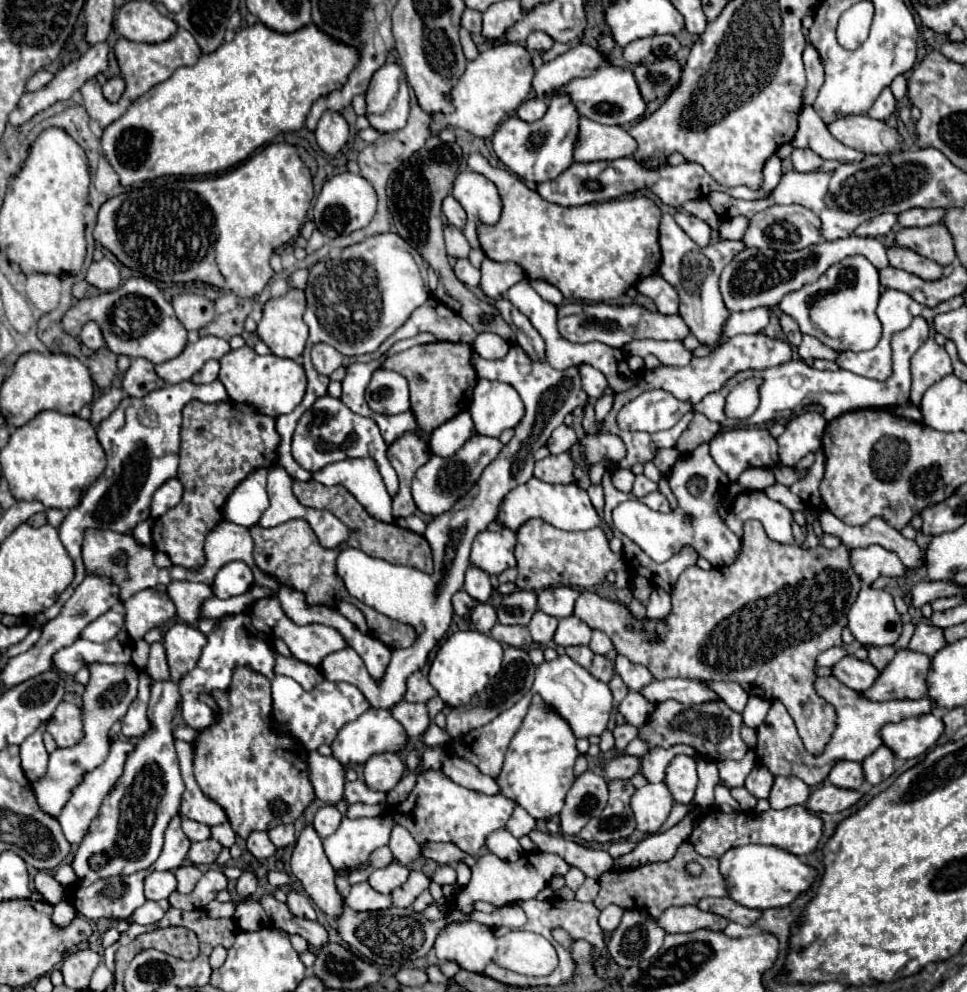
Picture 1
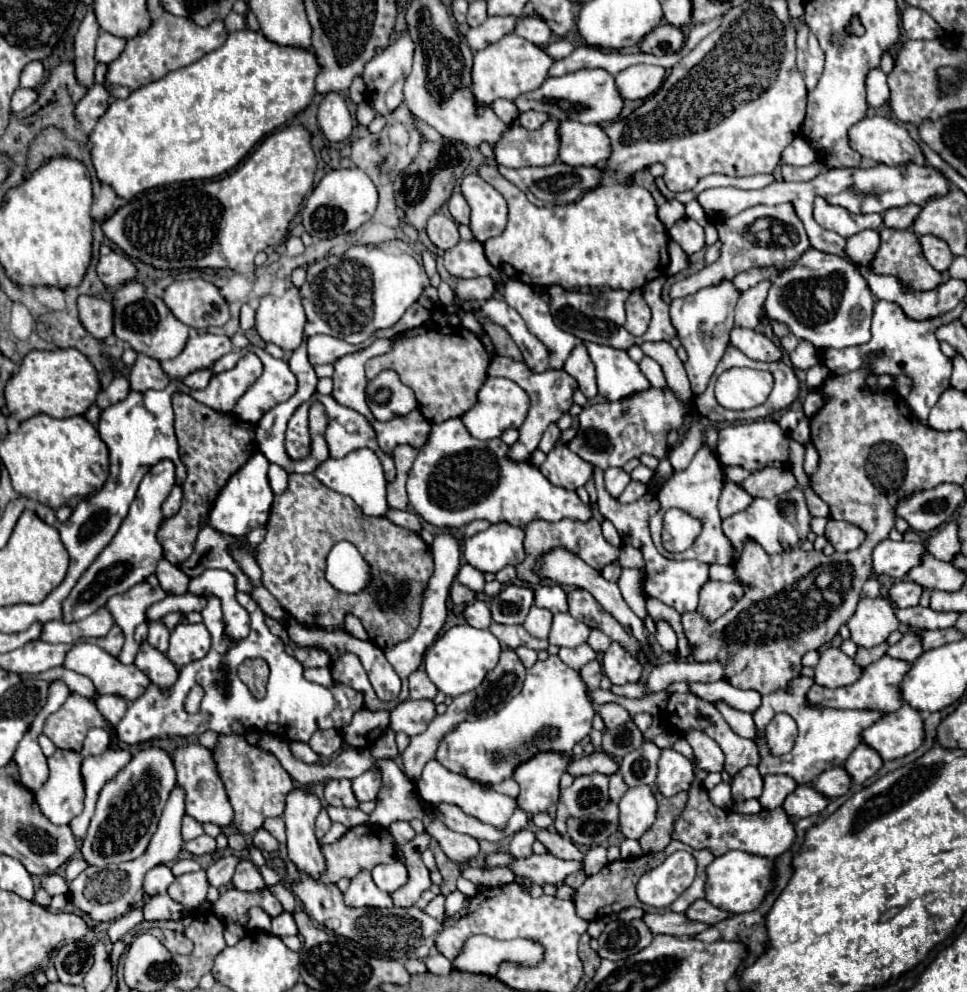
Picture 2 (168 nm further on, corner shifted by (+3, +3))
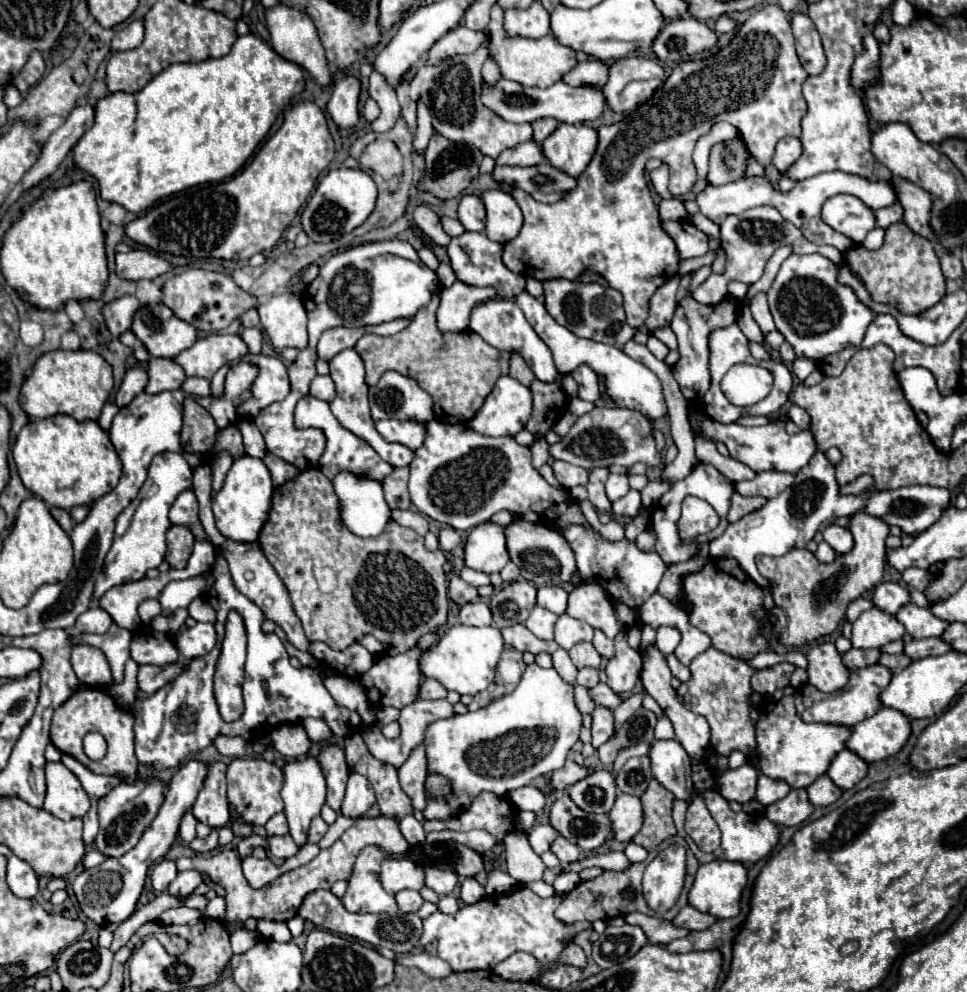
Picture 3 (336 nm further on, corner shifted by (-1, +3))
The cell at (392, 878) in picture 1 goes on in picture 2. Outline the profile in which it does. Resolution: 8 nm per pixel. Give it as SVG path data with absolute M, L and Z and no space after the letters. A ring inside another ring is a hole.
M388 863L388 865L376 865L372 869L374 883L380 891L394 893L398 887L402 887L408 881L408 871L404 863Z

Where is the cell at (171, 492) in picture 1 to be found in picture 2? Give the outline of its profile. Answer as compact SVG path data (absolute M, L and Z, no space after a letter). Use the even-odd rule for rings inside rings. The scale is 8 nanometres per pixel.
M174 485L172 491L170 491L170 495L166 497L166 501L162 503L162 513L164 513L164 517L172 517L174 513L178 513L180 501L182 501L182 489L180 489L178 485Z

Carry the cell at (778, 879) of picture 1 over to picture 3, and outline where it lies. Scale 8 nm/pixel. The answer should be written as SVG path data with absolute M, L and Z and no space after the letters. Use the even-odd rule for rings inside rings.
M712 861L698 867L694 885L688 893L688 905L702 913L710 913L716 919L736 917L740 913L740 897L746 887L746 867L734 861Z

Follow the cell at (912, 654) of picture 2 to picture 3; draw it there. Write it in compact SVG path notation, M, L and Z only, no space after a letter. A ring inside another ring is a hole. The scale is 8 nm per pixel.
M882 653L882 655L880 655L880 659L878 659L878 663L880 663L880 665L884 665L886 669L890 669L892 673L896 673L896 671L906 669L906 665L910 665L910 663L912 663L912 659L910 659L910 657L906 657L904 653L900 653L900 655L888 655L888 653Z

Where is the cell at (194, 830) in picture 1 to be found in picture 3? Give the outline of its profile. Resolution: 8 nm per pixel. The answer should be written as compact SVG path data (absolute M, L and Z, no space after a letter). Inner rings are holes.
M188 811L188 813L184 813L184 817L182 817L182 821L180 821L180 829L178 829L178 835L180 835L180 839L182 841L186 841L186 843L190 843L194 837L196 837L196 817Z

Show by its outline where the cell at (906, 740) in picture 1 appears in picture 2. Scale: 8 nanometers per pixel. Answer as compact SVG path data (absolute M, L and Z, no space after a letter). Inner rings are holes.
M902 705L894 713L882 715L880 721L862 733L862 741L876 749L884 761L900 759L916 751L924 741L924 721L916 709Z

